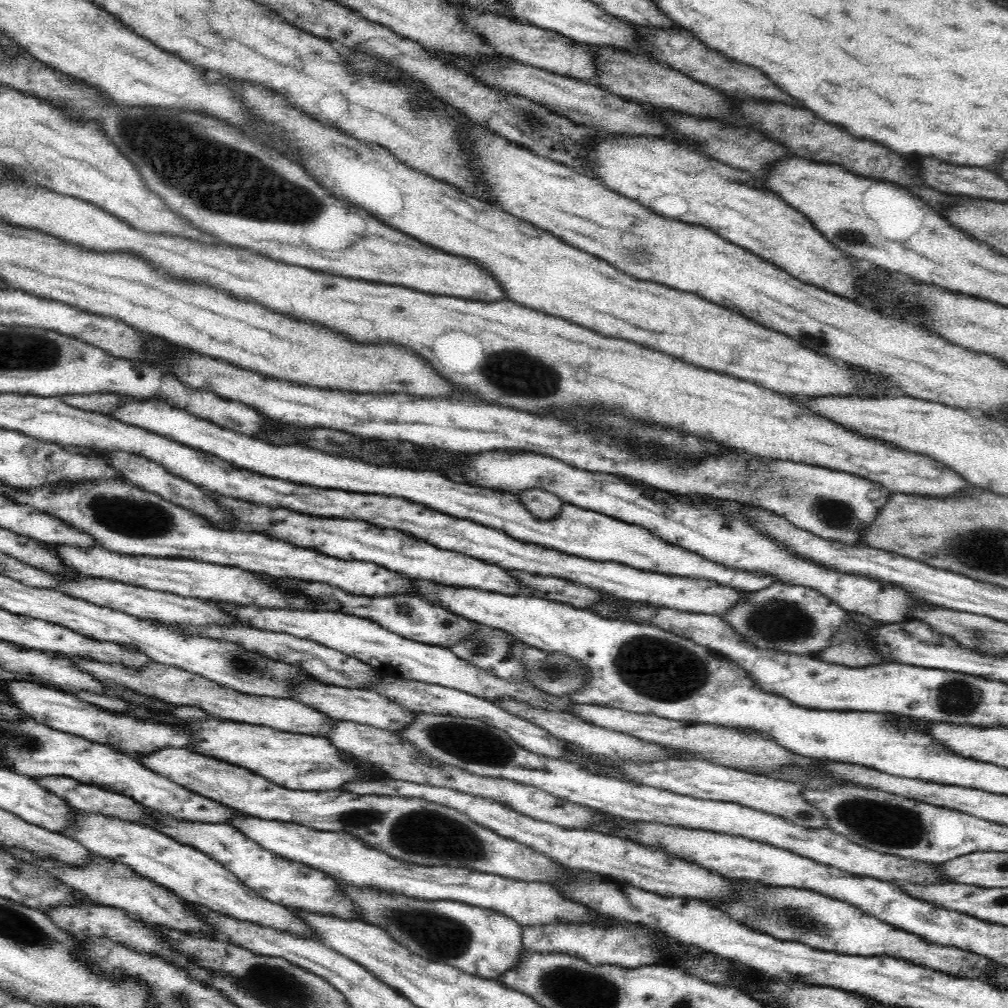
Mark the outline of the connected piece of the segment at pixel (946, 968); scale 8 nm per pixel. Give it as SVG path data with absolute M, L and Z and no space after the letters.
M741 879L741 884L751 890L729 907L719 909L740 924L770 934L778 940L799 940L816 950L839 952L856 956L882 956L904 959L914 965L926 966L934 971L950 974L955 978L978 979L991 961L984 956L954 947L930 944L920 937L862 913L858 908L828 899L818 892L794 887L771 887L758 881Z

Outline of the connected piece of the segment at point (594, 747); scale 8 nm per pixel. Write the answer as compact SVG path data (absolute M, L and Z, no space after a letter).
M512 699L498 701L496 703L500 708L507 710L510 714L521 716L524 720L529 720L532 724L536 724L536 726L540 726L540 728L545 728L552 736L571 745L576 745L582 752L587 753L588 756L606 757L606 759L612 760L613 762L626 762L636 765L683 759L680 755L672 755L670 749L660 744L640 740L638 737L630 736L623 732L614 732L607 728L587 723L568 713L544 711L544 709L528 707L528 705L524 705L524 703L516 703L516 701L512 701Z

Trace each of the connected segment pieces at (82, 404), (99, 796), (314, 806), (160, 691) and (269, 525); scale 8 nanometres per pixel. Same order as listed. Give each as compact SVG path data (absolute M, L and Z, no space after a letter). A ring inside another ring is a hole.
M92 392L92 394L64 394L60 398L74 408L88 411L99 412L108 415L113 413L118 407L124 407L132 403L141 403L146 398L135 398L117 392Z
M36 776L34 779L38 785L50 791L50 793L62 797L71 808L78 811L102 813L106 817L114 817L130 823L144 825L159 831L159 818L155 818L155 813L151 809L145 808L143 804L136 802L134 799L116 792L110 792L105 788L84 784L79 780L74 780L69 776ZM154 813L154 816L151 814Z
M168 747L151 755L138 762L180 786L221 802L248 817L293 822L314 830L349 834L370 848L380 849L410 864L469 868L512 880L548 883L555 888L575 876L574 871L545 854L476 824L463 812L423 798L355 794L342 788L331 791L290 790L246 768L188 749Z
M70 657L68 659L72 664L95 676L104 684L123 686L144 696L153 696L176 706L197 706L203 708L211 716L221 718L221 720L262 725L279 731L322 738L327 738L338 722L335 718L330 718L325 712L321 712L313 706L305 705L298 700L273 699L242 694L194 673L160 663L152 663L141 671L136 671L136 669L124 667L124 665L104 664L94 662L92 659L82 659L82 657Z
M207 492L207 494L215 498L216 503L222 504L226 511L234 513L240 531L264 533L271 538L288 542L299 548L311 549L334 559L370 562L410 578L428 580L450 587L478 589L506 596L539 597L533 588L523 586L517 576L514 578L511 571L501 566L461 553L435 548L424 540L398 530L381 530L360 520L333 520L332 518L303 516L284 508L273 510L244 500L234 500L224 496L218 498L212 493Z

